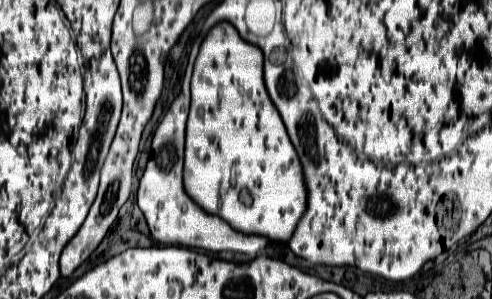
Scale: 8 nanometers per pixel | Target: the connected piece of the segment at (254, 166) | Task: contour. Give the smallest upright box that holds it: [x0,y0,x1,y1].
[184,22,308,242]

